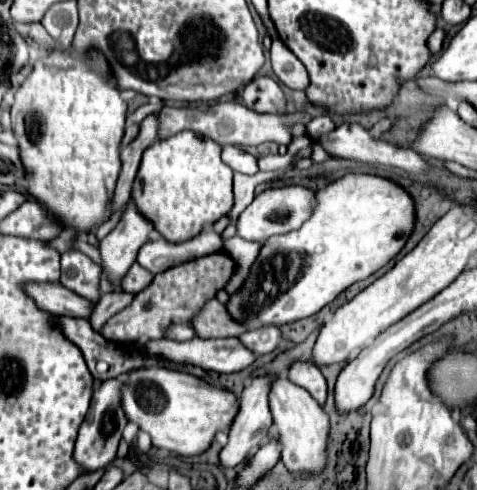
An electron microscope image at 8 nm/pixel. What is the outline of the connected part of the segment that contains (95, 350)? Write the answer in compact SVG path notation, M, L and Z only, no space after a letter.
M57 316L55 318L55 326L63 332L63 336L67 336L75 346L79 346L79 350L83 352L85 356L85 362L87 362L87 368L89 372L93 374L95 380L109 380L109 378L117 378L121 374L127 374L131 370L137 370L137 368L143 368L143 366L153 366L153 364L159 364L159 366L175 366L163 358L149 358L149 356L143 356L141 352L137 350L121 350L117 348L113 342L105 340L99 332L95 332L89 324L89 320L85 318L67 318L67 316Z

